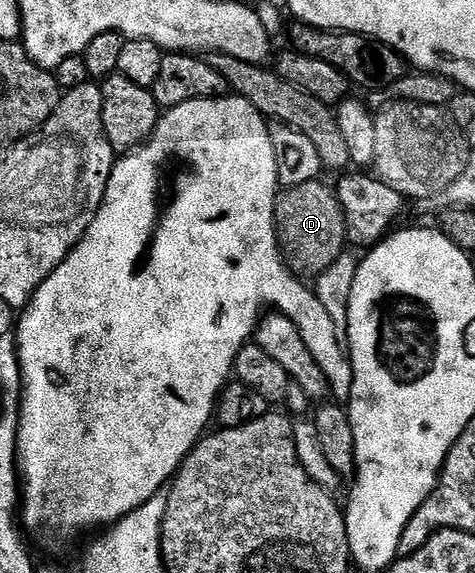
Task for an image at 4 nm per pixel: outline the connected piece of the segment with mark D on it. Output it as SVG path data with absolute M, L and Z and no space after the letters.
M319 179L300 183L291 189L283 188L274 204L274 228L278 230L278 247L282 251L282 260L286 262L286 268L291 274L299 279L317 279L321 273L328 271L328 267L332 267L332 263L336 263L336 259L344 256L345 249L342 248L347 248L348 245L340 199L335 186L325 185L324 181Z

